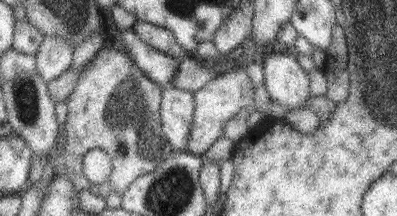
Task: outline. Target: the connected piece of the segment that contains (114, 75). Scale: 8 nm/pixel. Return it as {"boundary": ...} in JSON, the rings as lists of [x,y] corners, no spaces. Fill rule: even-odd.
{"boundary":[[[112,47],[100,49],[94,55],[94,59],[82,69],[82,73],[78,75],[78,81],[73,84],[73,89],[65,100],[68,114],[63,123],[64,142],[62,147],[58,148],[57,136],[54,147],[48,151],[54,174],[62,172],[79,192],[89,191],[103,198],[108,195],[109,191],[115,191],[118,195],[122,195],[122,192],[134,179],[152,171],[172,151],[160,131],[159,104],[161,103],[161,93],[162,87],[148,79],[139,67],[134,65],[134,61],[128,55],[112,49]],[[90,149],[100,149],[110,156],[110,175],[104,183],[94,184],[86,181],[81,171],[82,158]]]}

